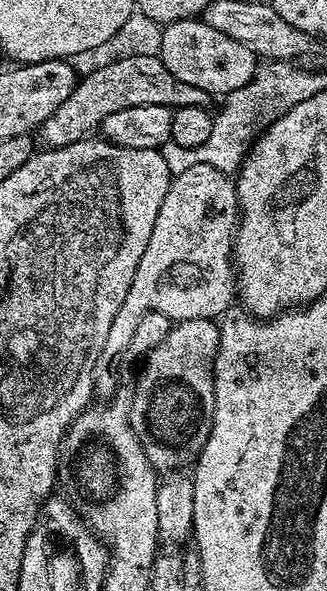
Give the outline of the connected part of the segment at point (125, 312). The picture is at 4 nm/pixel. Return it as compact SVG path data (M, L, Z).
M190 166L190 170L173 176L166 198L162 198L158 218L154 218L150 242L146 242L138 270L134 270L134 282L130 282L130 291L122 306L118 306L106 342L102 342L98 362L94 362L92 387L97 397L115 397L112 395L120 384L124 351L132 348L134 330L138 330L138 322L146 314L166 314L174 322L216 320L233 307L238 289L232 241L236 238L239 215L236 185L229 173L214 170L214 166Z

